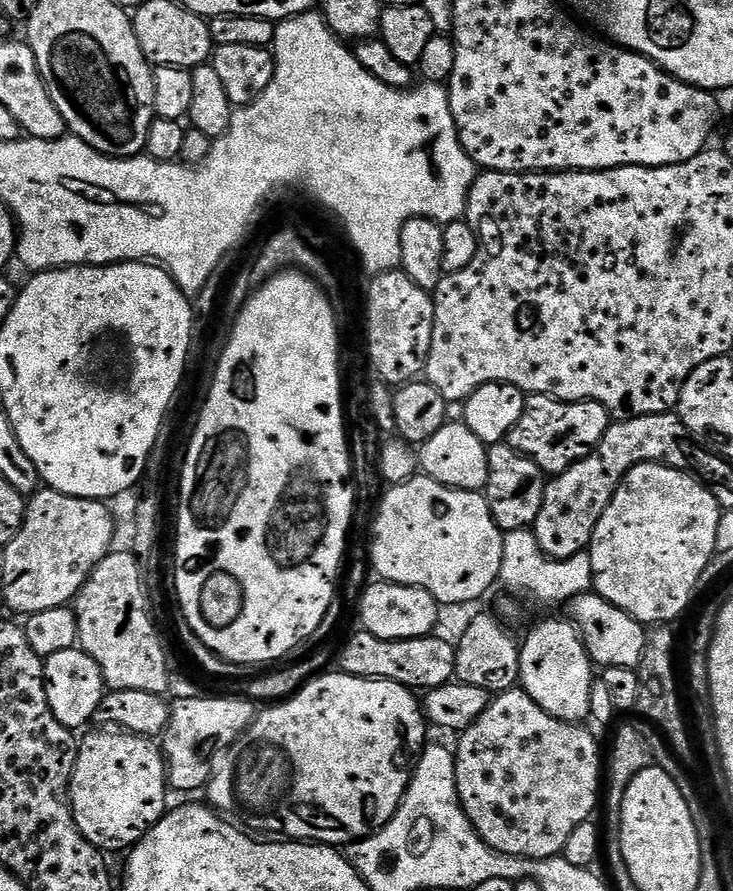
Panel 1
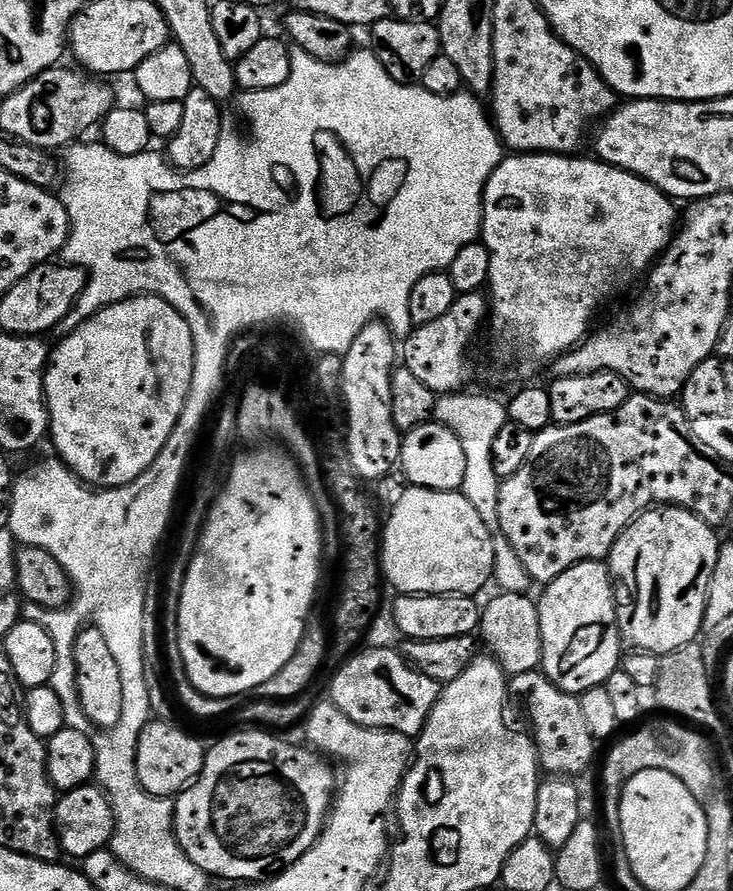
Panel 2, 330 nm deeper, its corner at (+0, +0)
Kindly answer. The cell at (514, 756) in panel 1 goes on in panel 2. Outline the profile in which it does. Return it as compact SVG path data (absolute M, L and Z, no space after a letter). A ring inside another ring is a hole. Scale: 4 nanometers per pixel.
M540 670L511 677L508 690L515 699L517 696L524 700L528 720L532 723L530 735L536 746L536 759L545 773L572 774L568 772L584 772L591 766L598 744L590 734L590 726L586 726L579 696L563 692Z

